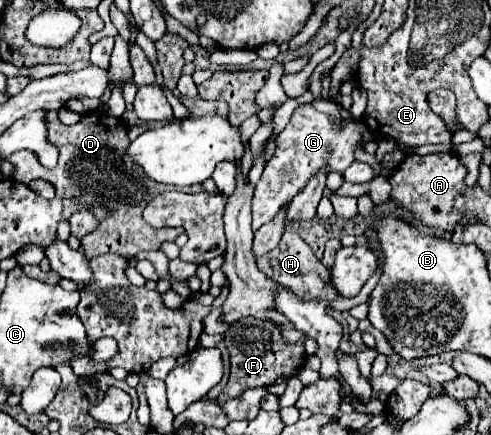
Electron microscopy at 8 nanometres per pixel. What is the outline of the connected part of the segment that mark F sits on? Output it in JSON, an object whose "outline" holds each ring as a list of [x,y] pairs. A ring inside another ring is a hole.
{"outline":[[[244,317],[232,323],[230,329],[224,333],[224,343],[230,353],[230,379],[218,395],[218,401],[222,403],[240,397],[246,389],[270,387],[280,375],[294,375],[306,357],[302,341],[286,343],[274,323],[258,317]]]}

